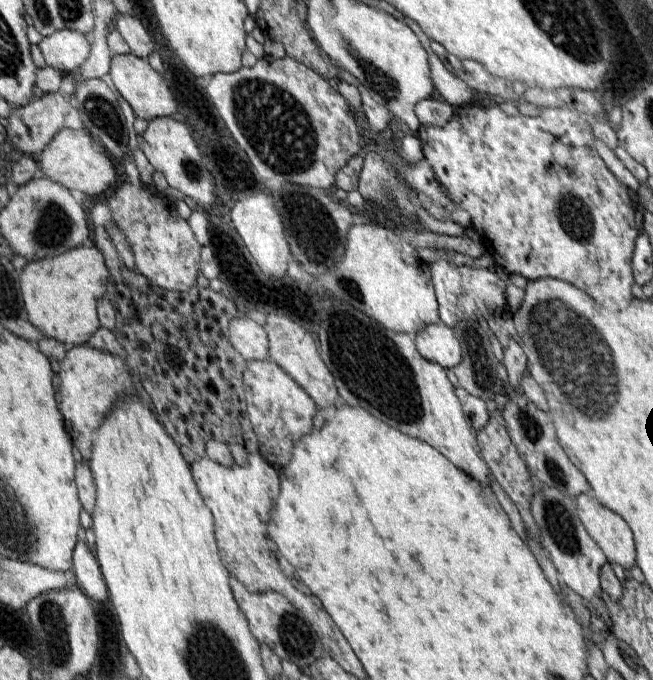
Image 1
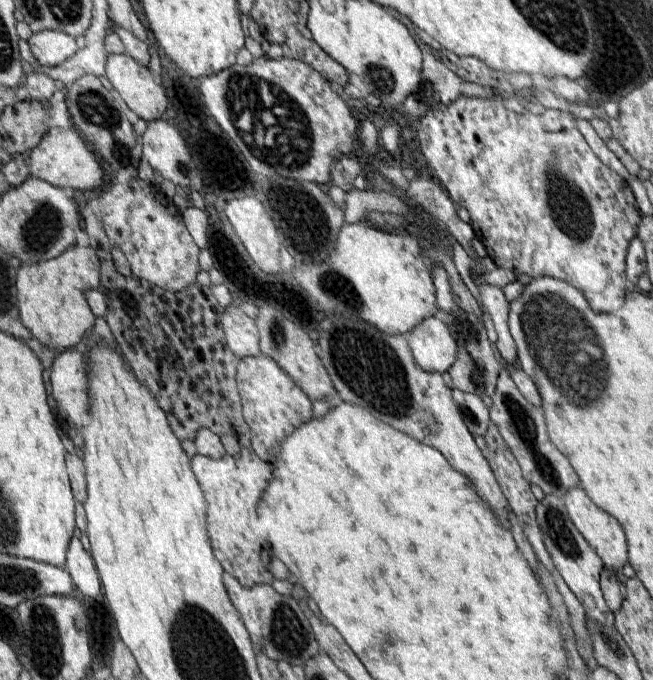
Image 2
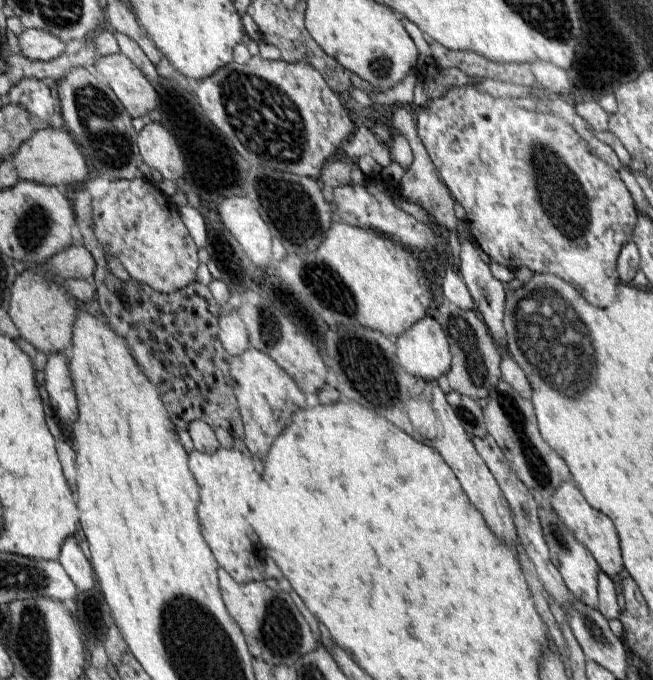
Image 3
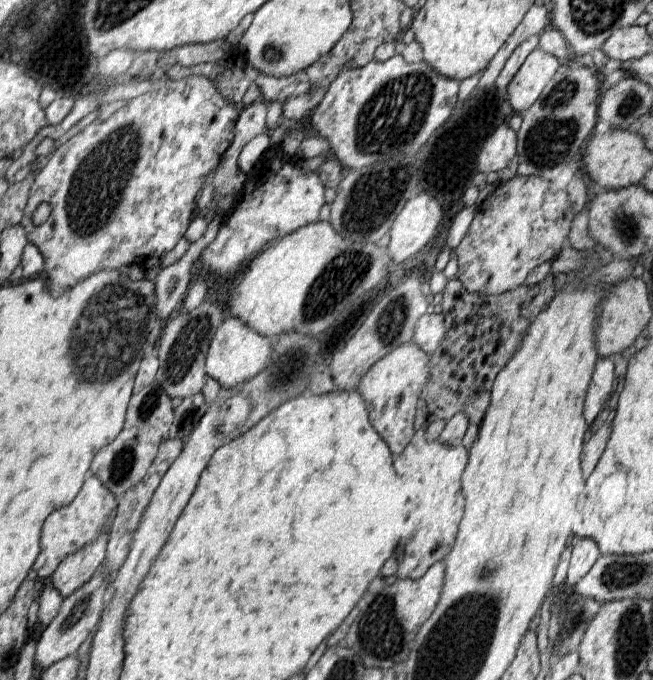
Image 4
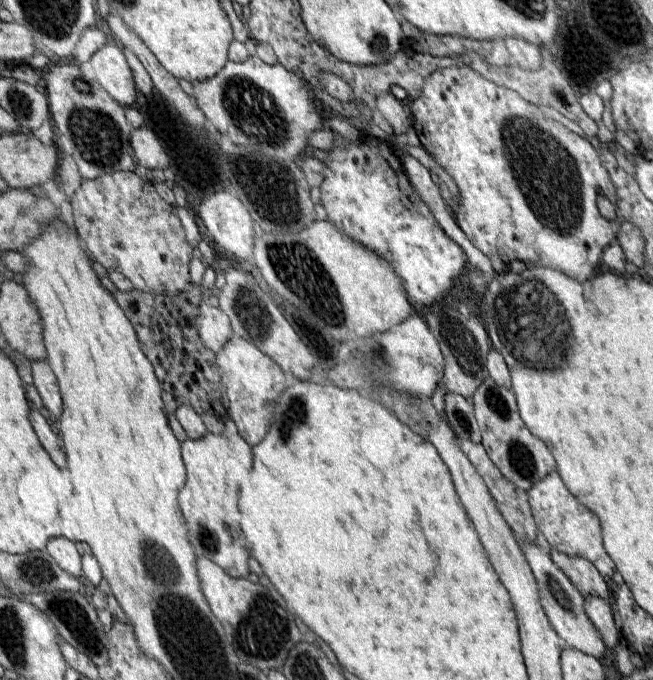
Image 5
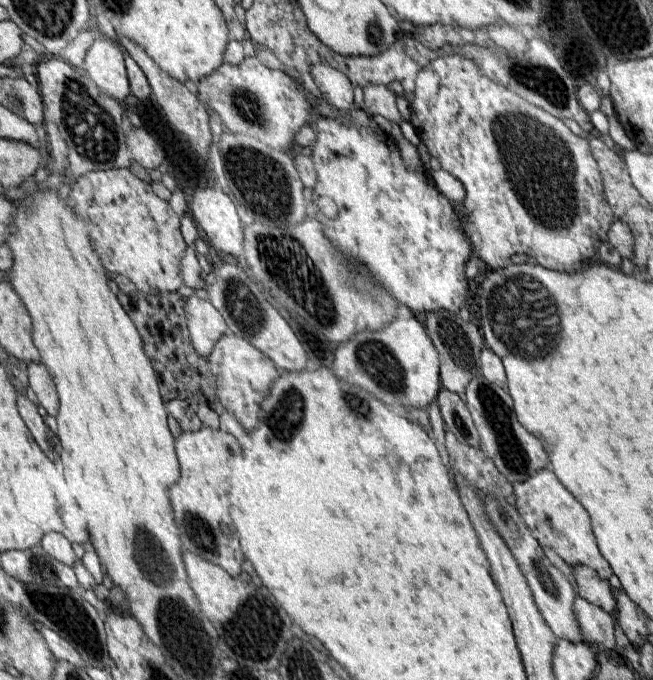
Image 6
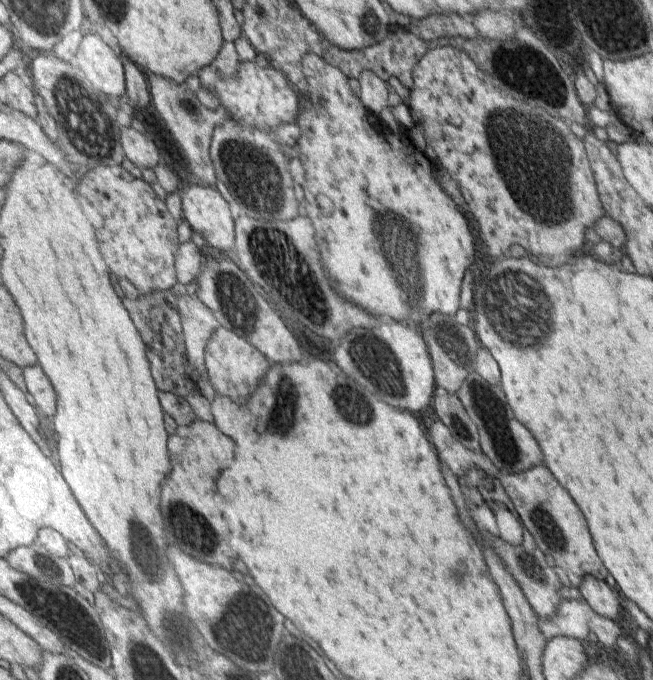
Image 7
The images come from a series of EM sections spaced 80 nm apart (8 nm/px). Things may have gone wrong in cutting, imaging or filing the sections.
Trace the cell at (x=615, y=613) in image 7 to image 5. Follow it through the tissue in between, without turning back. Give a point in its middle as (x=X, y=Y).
(x=585, y=577)

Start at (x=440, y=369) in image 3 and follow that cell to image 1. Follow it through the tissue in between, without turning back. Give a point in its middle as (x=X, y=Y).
(x=438, y=342)

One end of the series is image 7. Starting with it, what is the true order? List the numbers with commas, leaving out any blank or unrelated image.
7, 6, 5, 4, 3, 2, 1

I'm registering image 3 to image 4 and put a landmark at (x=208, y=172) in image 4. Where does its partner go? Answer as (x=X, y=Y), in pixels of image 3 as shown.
(x=444, y=172)

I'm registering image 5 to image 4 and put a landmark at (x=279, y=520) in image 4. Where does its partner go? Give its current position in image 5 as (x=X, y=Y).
(x=373, y=520)

